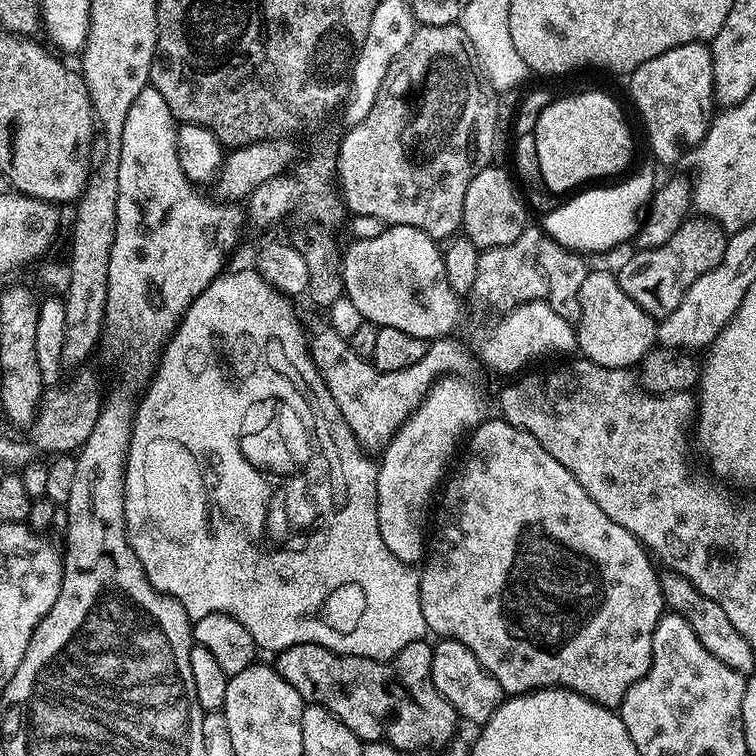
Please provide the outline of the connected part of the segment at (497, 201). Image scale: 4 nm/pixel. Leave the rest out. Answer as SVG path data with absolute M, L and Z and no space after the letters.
M489 166L481 172L473 172L470 186L466 186L466 202L462 202L463 235L481 250L514 242L514 238L518 238L518 234L522 234L522 230L530 224L530 209L518 191L513 173L496 167Z

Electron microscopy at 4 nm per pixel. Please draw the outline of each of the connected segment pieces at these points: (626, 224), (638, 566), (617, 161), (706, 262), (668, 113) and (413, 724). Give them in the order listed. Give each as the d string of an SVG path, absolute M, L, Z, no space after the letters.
M634 174L623 180L611 183L612 186L604 184L583 189L571 195L570 200L561 201L555 210L543 215L540 222L543 233L581 254L606 252L626 241L629 243L639 231L640 217L651 199L654 183L646 174Z
M503 418L495 419L484 419L472 431L467 441L469 460L456 473L453 471L443 485L438 500L440 513L434 516L434 524L437 524L436 541L433 544L431 541L420 572L422 618L426 618L429 633L437 632L437 637L462 642L462 646L466 646L466 650L478 658L481 666L496 679L506 694L535 692L538 688L568 688L598 702L604 708L619 709L626 690L630 690L630 686L634 686L634 682L638 682L638 678L650 670L652 634L656 623L666 612L661 577L656 577L657 569L648 549L634 538L634 534L630 534L630 530L618 526L618 522L606 518L606 514L598 510L598 502L594 502L590 494L578 486L574 474L570 474L562 462L550 458L550 454L542 450L538 438L526 434L526 430L510 426Z
M604 92L554 98L538 114L534 135L542 178L550 191L557 194L568 194L589 182L603 181L603 176L619 177L619 172L632 160L632 132L624 121L624 112L619 102Z
M689 218L684 225L666 242L657 248L633 251L633 256L621 266L618 279L622 290L642 306L654 318L663 318L678 310L678 302L710 270L722 262L722 254L728 245L726 233L718 224L707 218Z
M695 40L674 46L650 62L642 62L627 77L628 92L644 119L648 131L648 144L664 164L672 164L684 151L695 149L712 124L714 115L714 62L707 43Z
M427 639L410 642L391 661L371 660L361 656L342 656L317 644L295 644L282 650L274 661L278 675L286 678L304 700L305 705L317 704L348 726L363 742L380 742L391 745L401 754L420 752L423 748L443 749L457 735L456 711L438 694L432 681L432 644Z

